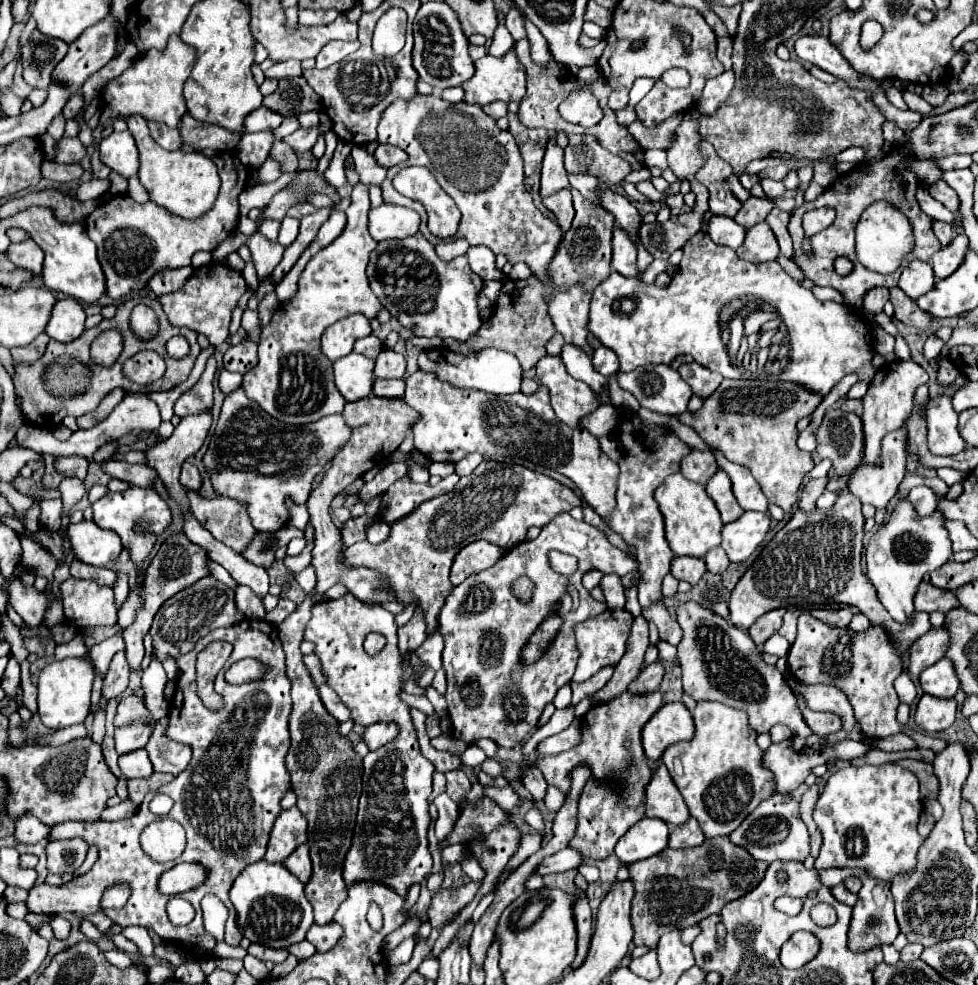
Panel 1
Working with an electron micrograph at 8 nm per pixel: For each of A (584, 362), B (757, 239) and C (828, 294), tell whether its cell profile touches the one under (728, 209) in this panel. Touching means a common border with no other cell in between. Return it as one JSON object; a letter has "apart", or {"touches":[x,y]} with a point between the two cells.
{"A":"apart","B":"apart","C":"apart"}

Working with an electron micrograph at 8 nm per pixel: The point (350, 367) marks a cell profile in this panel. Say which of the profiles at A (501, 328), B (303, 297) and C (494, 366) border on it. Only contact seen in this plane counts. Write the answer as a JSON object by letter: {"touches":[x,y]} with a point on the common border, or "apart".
{"A":"apart","B":{"touches":[336,385]},"C":"apart"}

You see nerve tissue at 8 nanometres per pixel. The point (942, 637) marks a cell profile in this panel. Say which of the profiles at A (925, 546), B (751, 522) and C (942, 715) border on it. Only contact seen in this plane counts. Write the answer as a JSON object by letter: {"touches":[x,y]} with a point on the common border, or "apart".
{"A":"apart","B":"apart","C":"apart"}

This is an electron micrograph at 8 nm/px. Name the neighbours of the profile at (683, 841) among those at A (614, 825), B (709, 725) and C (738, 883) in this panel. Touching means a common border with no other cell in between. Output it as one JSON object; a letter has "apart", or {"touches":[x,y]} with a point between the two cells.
{"A":"apart","B":{"touches":[700,826]},"C":{"touches":[685,848]}}

